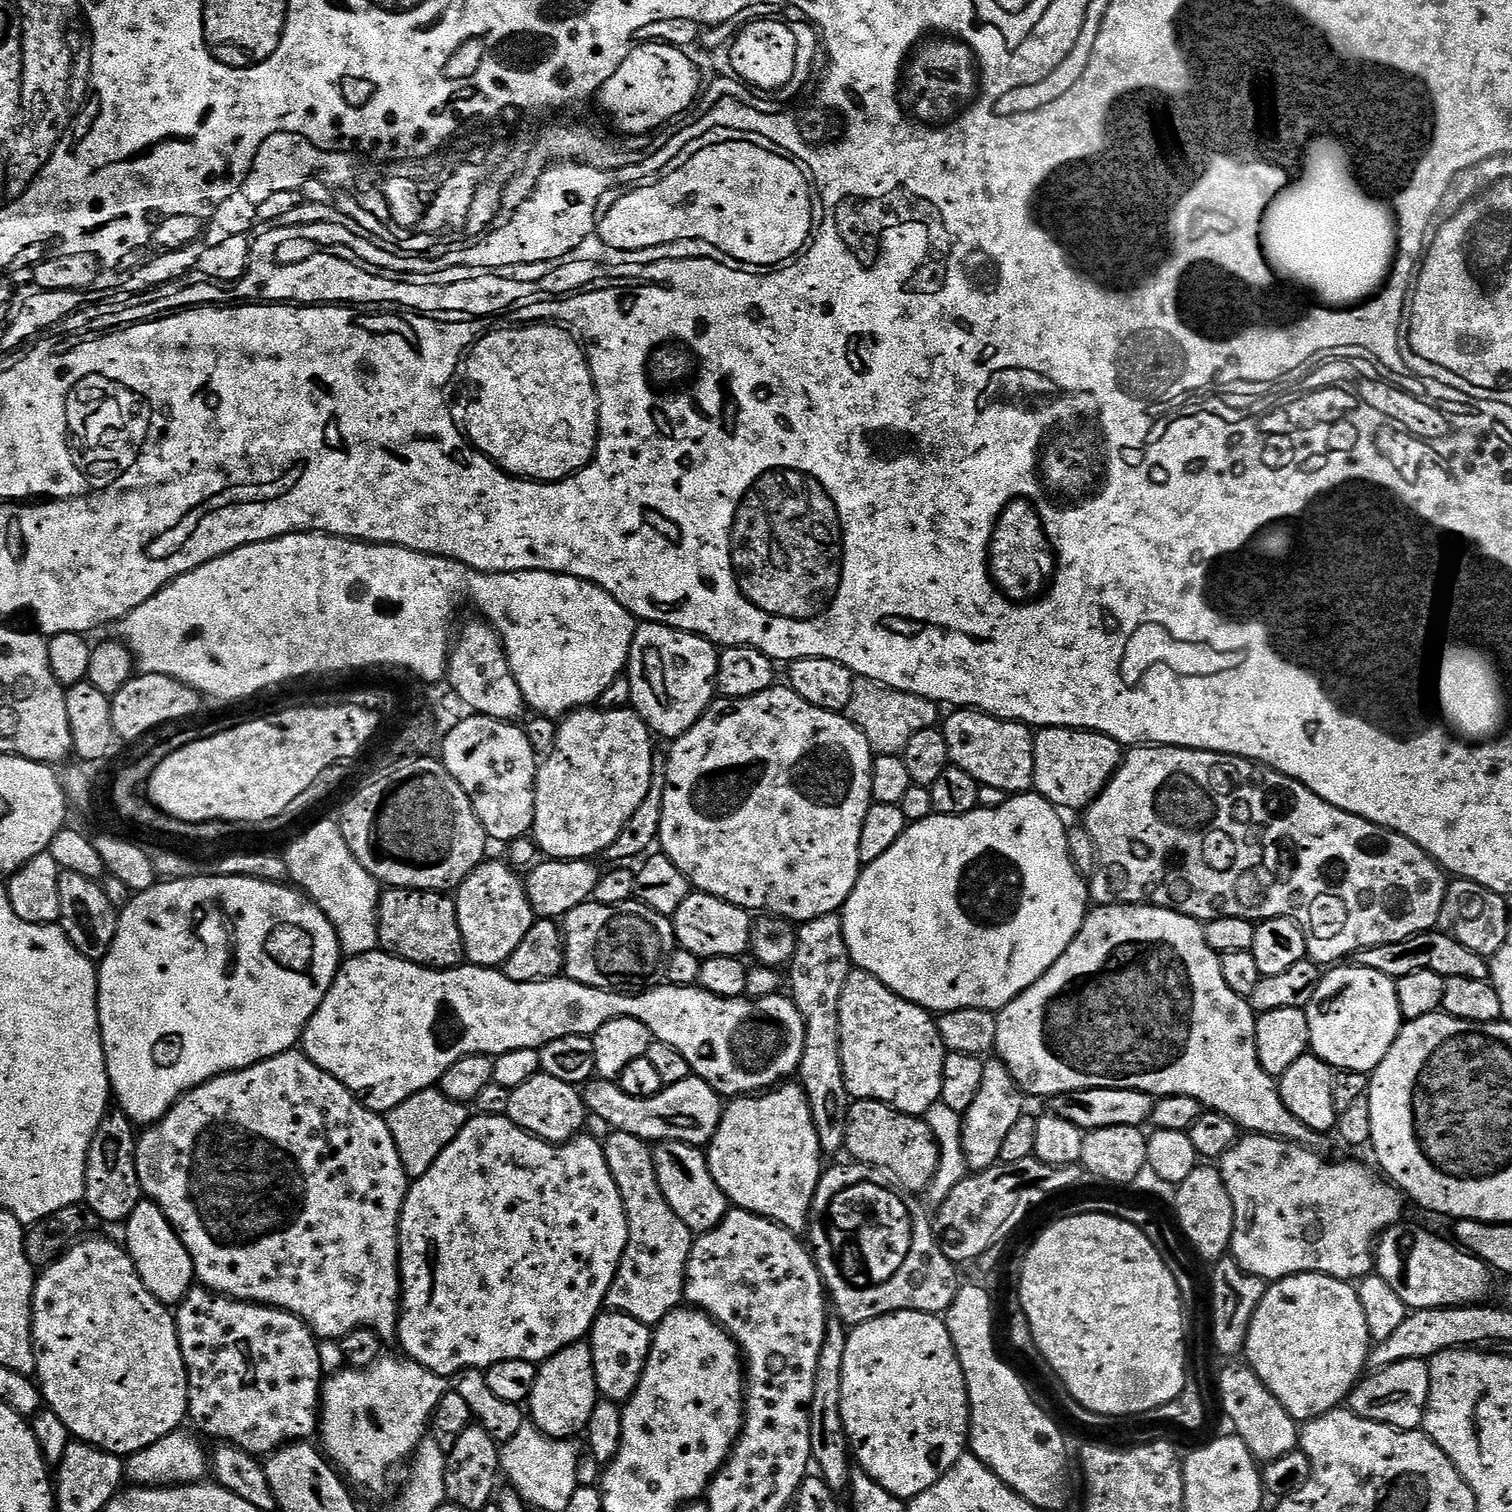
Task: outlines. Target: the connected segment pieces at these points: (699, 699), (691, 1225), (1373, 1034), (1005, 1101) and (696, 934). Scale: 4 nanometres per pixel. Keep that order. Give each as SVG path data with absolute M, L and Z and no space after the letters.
M647 622L637 627L628 650L626 679L632 695L631 707L649 733L665 736L665 741L671 742L698 722L714 699L717 655L717 645L692 632Z
M669 1140L657 1143L652 1148L652 1170L670 1210L678 1214L678 1218L692 1233L714 1230L714 1226L718 1226L718 1222L722 1222L730 1210L726 1194L718 1182L714 1182L714 1174L710 1174L707 1155L697 1145Z
M1346 966L1325 971L1314 990L1314 998L1310 998L1306 1009L1308 1046L1311 1055L1334 1070L1371 1074L1386 1058L1402 1027L1396 980L1378 970L1342 967Z
M998 1058L985 1059L982 1066L982 1084L978 1086L974 1100L963 1112L960 1122L962 1150L964 1160L968 1163L969 1173L982 1172L998 1163L1006 1133L1025 1111L1023 1099L1025 1100L1025 1097L1016 1087L1008 1067Z
M689 891L682 906L678 906L678 910L670 919L677 945L690 950L690 954L700 957L701 960L727 956L740 958L745 955L743 952L749 951L752 942L753 913L722 898L714 898L705 892Z

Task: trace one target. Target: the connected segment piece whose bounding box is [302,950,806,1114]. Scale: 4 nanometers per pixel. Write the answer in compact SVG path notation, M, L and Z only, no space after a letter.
M377 950L367 952L361 956L348 956L347 959L341 963L340 971L336 973L330 990L325 994L324 1000L318 1006L318 1010L310 1018L310 1022L304 1028L302 1051L304 1055L309 1056L323 1072L330 1074L338 1082L342 1082L342 1086L349 1088L353 1096L355 1096L364 1107L370 1109L372 1112L379 1112L381 1114L387 1114L394 1106L406 1102L406 1098L410 1098L414 1094L418 1094L427 1088L439 1085L442 1074L446 1074L446 1070L450 1066L454 1066L454 1062L458 1062L462 1058L466 1058L467 1056L491 1056L495 1058L506 1054L510 1050L522 1050L523 1048L535 1048L539 1050L544 1044L549 1044L558 1038L566 1038L567 1036L593 1037L599 1028L606 1026L606 1022L610 1022L614 1018L634 1018L638 1022L645 1024L652 1032L655 1039L666 1042L666 1046L674 1046L674 1050L678 1050L678 1054L682 1054L682 1058L686 1058L686 1062L692 1067L693 1076L701 1076L715 1092L719 1092L721 1097L724 1098L759 1094L767 1089L775 1088L781 1082L787 1081L789 1078L797 1075L800 1063L802 1062L802 1050L804 1049L806 1030L804 1029L802 1014L796 1008L796 1003L787 995L777 994L767 996L766 998L758 998L757 1000L745 998L744 996L722 998L721 996L715 996L714 994L704 991L704 989L699 986L679 988L667 982L661 983L661 985L661 988L652 986L647 990L640 990L635 994L629 994L624 990L609 990L607 988L586 986L585 984L579 984L567 978L535 980L534 982L514 982L510 978L506 978L503 971L495 968L477 968L476 965L469 963L455 968L442 968L439 970L423 968L420 964L406 962L402 958L392 956L389 952Z

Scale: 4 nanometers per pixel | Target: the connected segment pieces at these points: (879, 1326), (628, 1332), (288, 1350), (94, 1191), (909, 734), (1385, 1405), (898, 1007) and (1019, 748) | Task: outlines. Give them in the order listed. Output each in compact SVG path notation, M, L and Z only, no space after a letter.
M892 1312L888 1316L879 1316L865 1324L857 1324L849 1331L846 1342L846 1358L842 1358L842 1426L848 1436L851 1455L858 1463L859 1471L867 1476L882 1490L894 1494L905 1502L914 1499L918 1494L930 1490L946 1470L954 1466L961 1456L965 1455L968 1442L968 1391L962 1374L962 1366L958 1362L958 1354L954 1350L954 1342L948 1333L947 1323L939 1315L931 1312Z
M604 1310L597 1316L592 1323L592 1331L586 1337L586 1343L592 1351L596 1390L603 1399L627 1402L634 1394L642 1370L646 1366L648 1350L652 1345L652 1334L653 1329L649 1325L621 1312Z
M203 1286L187 1292L174 1315L188 1375L188 1416L196 1423L197 1433L205 1432L216 1442L233 1444L257 1458L267 1457L286 1444L304 1442L317 1435L322 1349L307 1324L281 1308L234 1300L209 1292Z
M112 1110L109 1111L107 1116L102 1118L102 1122L90 1142L88 1161L86 1162L86 1190L84 1191L84 1200L86 1201L86 1207L96 1216L97 1221L104 1223L105 1220L108 1224L118 1223L117 1225L119 1225L121 1222L127 1221L128 1215L134 1210L134 1206L138 1206L142 1199L138 1174L136 1173L137 1137L134 1135L134 1132L132 1136L132 1131L134 1131L132 1121L123 1112Z
M853 679L846 715L848 720L866 738L873 753L881 756L895 756L903 753L906 742L918 734L918 730L937 727L937 705L931 700L915 696L902 690L887 688L873 680Z
M1403 1360L1385 1368L1377 1368L1353 1388L1348 1395L1346 1407L1358 1418L1373 1420L1379 1424L1389 1424L1401 1432L1415 1432L1424 1423L1424 1412L1428 1409L1430 1398L1429 1361Z
M853 970L842 986L838 1006L840 1061L846 1090L853 1101L877 1100L911 1116L927 1117L930 1106L940 1103L942 1066L946 1049L936 1029L933 1013L894 994L868 972Z
M952 710L942 731L948 747L949 761L966 770L978 785L998 787L1007 794L1019 794L1033 787L1033 733L1029 725L1015 720L999 720L987 712Z

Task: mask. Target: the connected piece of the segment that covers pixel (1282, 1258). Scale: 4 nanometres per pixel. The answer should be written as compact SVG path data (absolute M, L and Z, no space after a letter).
M1255 1134L1241 1135L1237 1139L1236 1145L1220 1157L1218 1161L1220 1176L1224 1179L1224 1185L1230 1194L1230 1202L1234 1210L1230 1256L1231 1259L1240 1263L1242 1270L1260 1276L1266 1282L1282 1280L1285 1276L1297 1276L1299 1272L1320 1272L1323 1276L1333 1276L1339 1280L1356 1282L1373 1271L1374 1245L1387 1228L1401 1223L1403 1216L1400 1215L1404 1212L1404 1204L1406 1205L1405 1197L1399 1188L1393 1186L1387 1179L1381 1178L1375 1171L1372 1173L1364 1164L1351 1164L1348 1160L1342 1161L1341 1164L1331 1164L1330 1161L1324 1159L1328 1158L1321 1153L1312 1151L1311 1148L1305 1148L1303 1144L1292 1144L1289 1140L1280 1140L1276 1136L1257 1136Z

